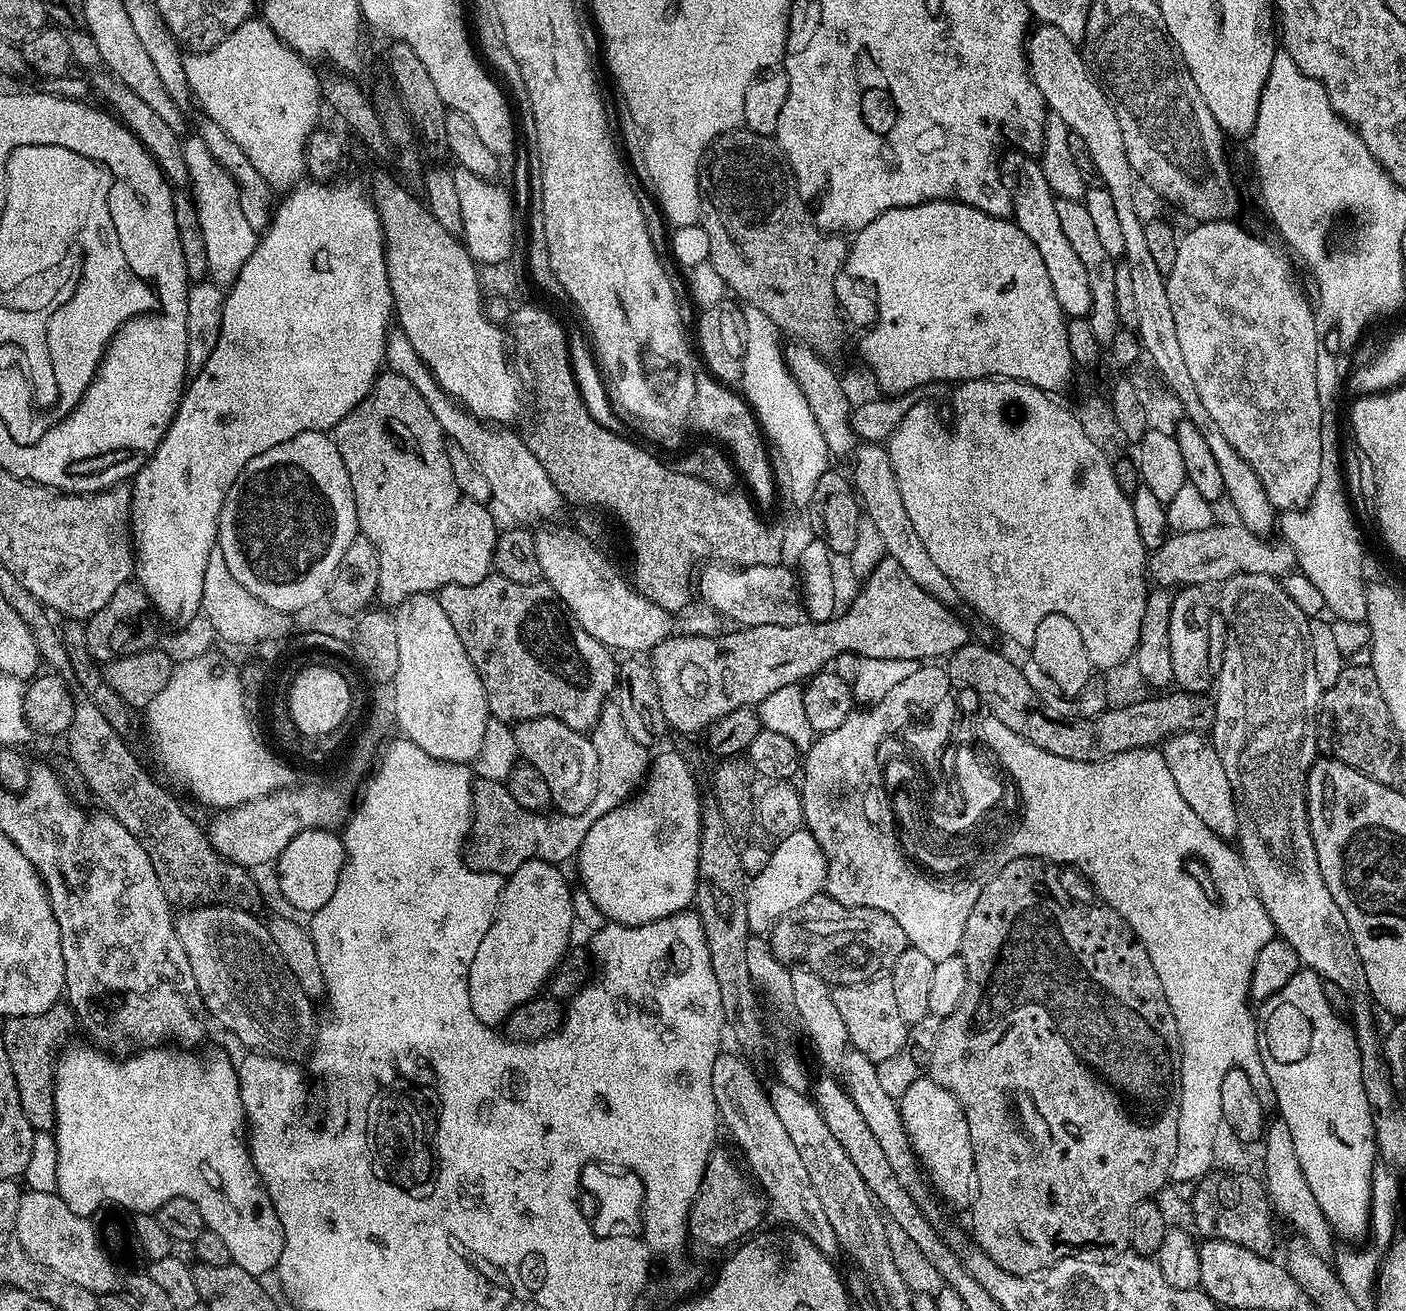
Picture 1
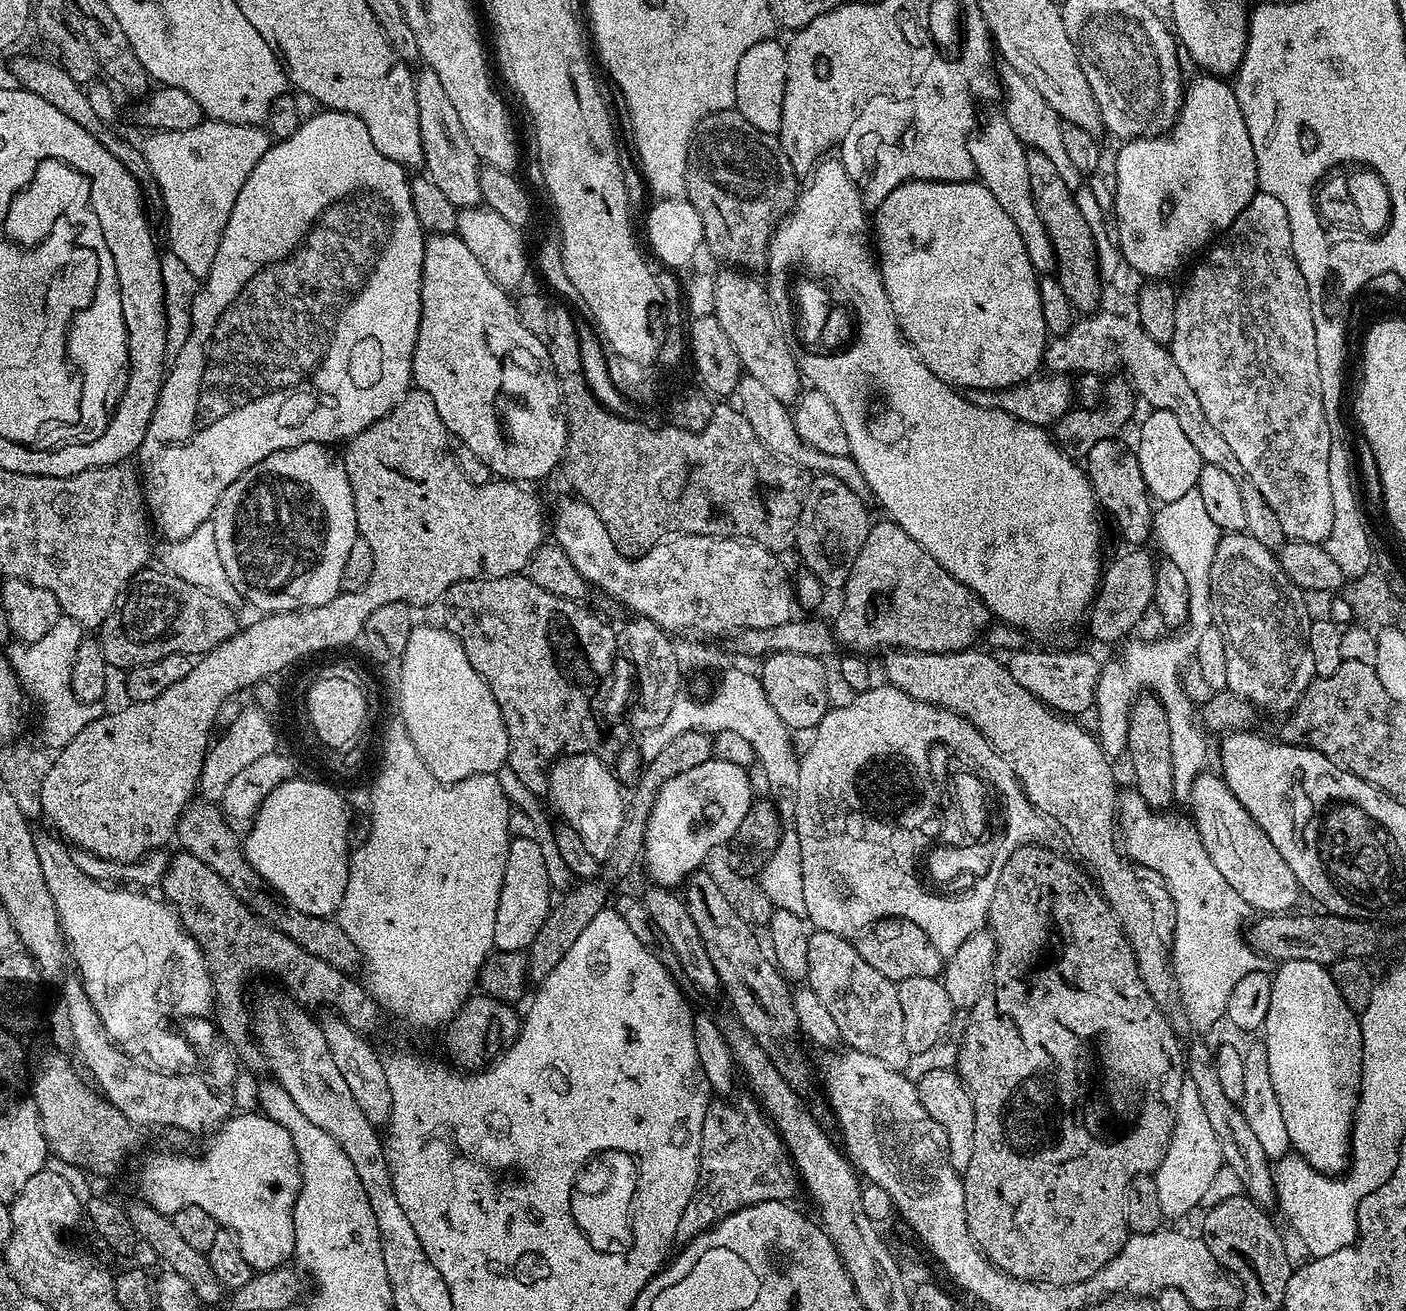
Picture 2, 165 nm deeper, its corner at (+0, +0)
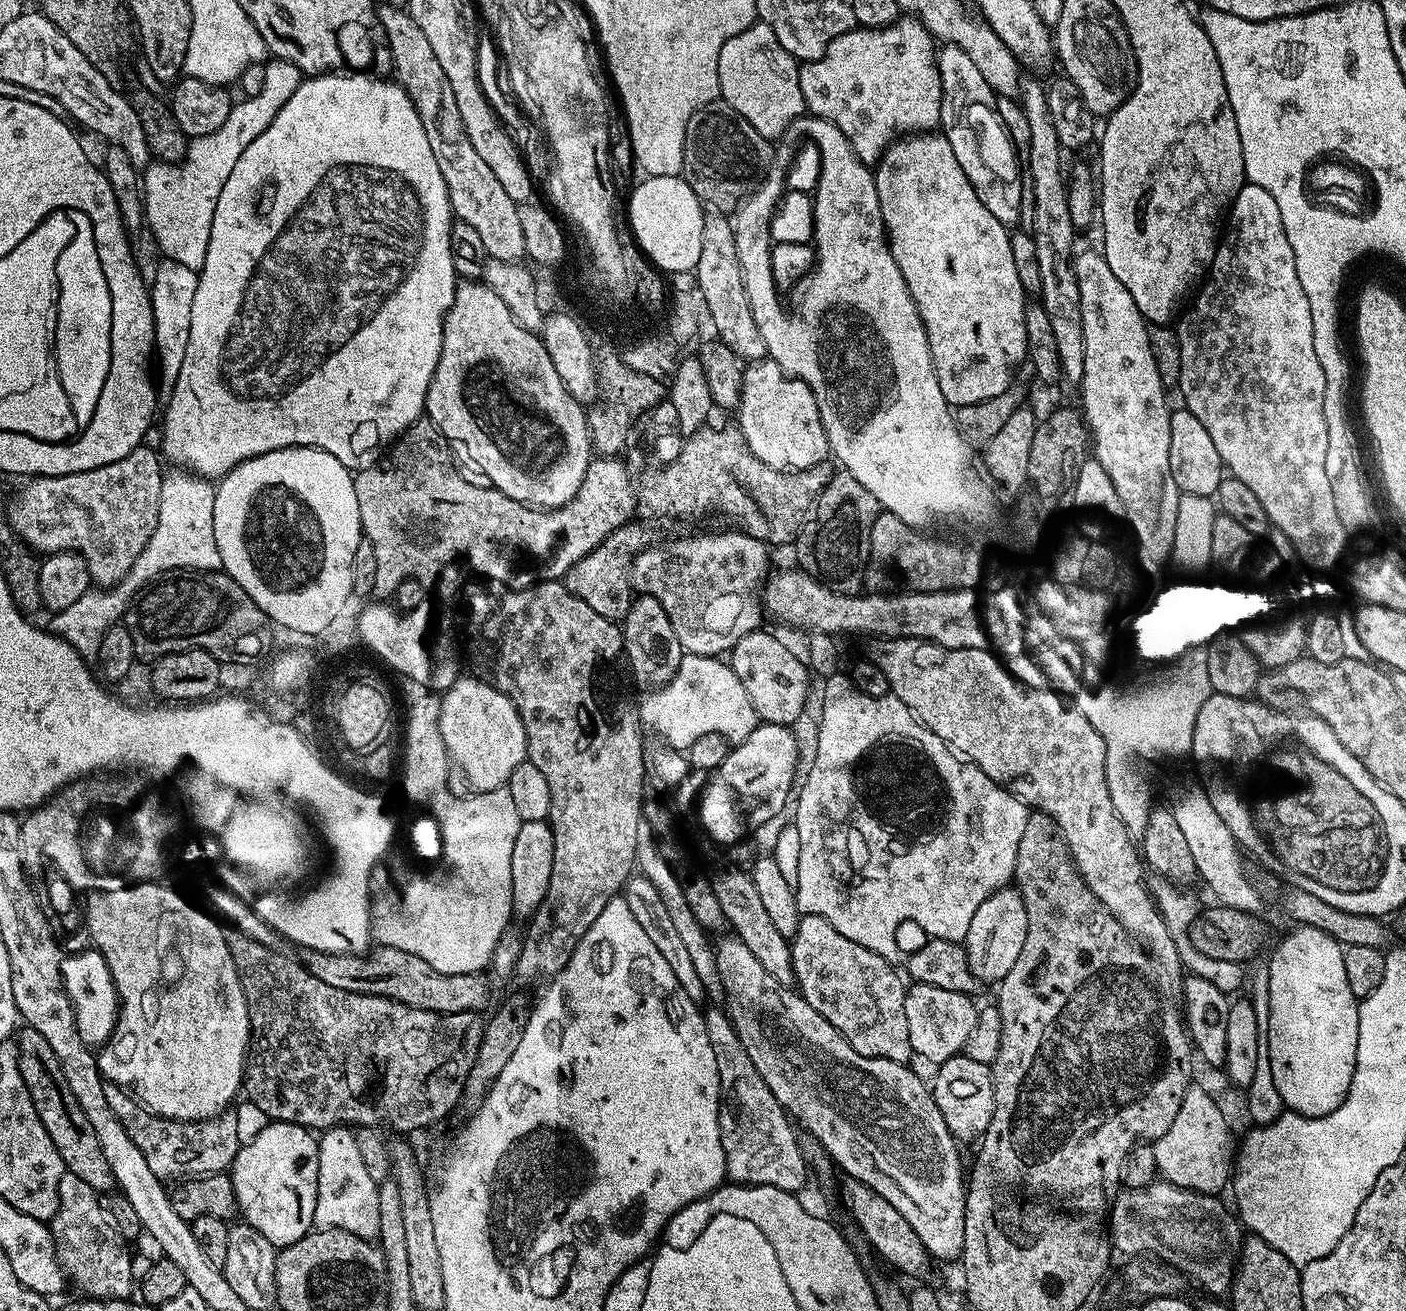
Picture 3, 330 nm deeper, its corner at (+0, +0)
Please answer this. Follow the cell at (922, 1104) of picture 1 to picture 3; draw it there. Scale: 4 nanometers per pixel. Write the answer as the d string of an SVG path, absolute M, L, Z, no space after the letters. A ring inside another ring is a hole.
M957 1054L949 1060L943 1060L935 1071L936 1077L932 1080L930 1104L933 1109L936 1107L940 1111L940 1116L944 1119L949 1134L957 1136L960 1140L974 1139L975 1141L983 1137L994 1108L994 1090L989 1065L979 1064L974 1062L974 1058Z

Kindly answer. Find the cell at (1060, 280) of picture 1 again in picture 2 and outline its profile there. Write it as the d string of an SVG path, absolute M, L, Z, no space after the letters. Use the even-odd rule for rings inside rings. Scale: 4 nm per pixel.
M996 114L993 120L982 124L968 137L970 158L976 167L979 183L986 185L990 194L998 198L1002 210L1006 210L1006 214L1010 214L1014 221L1014 226L1018 226L1018 234L1022 234L1022 246L1026 246L1026 254L1030 254L1030 262L1036 267L1037 273L1055 273L1058 268L1056 251L1050 242L1050 234L1046 234L1038 206L1034 206L1034 194L1030 194L1030 176L1026 176L1030 174L1026 166L1029 151L1014 134L1014 130L1010 130L1003 115Z

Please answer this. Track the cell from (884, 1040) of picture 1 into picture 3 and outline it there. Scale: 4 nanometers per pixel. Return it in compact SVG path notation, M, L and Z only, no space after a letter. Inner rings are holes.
M801 915L800 925L790 937L792 974L804 1001L858 1054L870 1058L907 1061L910 1056L904 1018L905 985L900 985L889 961L876 952L842 938L830 922Z

